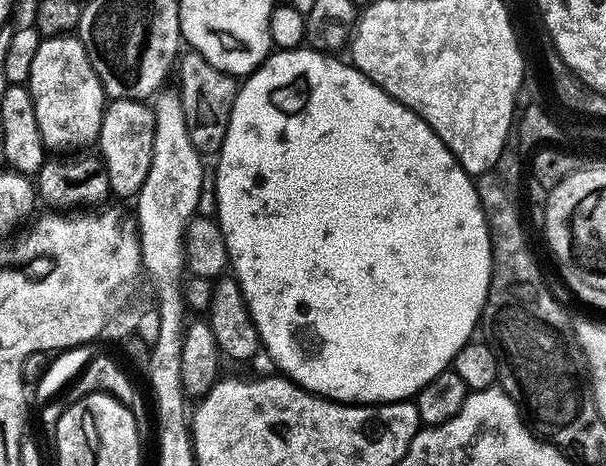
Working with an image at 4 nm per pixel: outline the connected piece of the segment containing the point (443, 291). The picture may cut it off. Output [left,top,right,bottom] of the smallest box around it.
[215,45,491,405]

